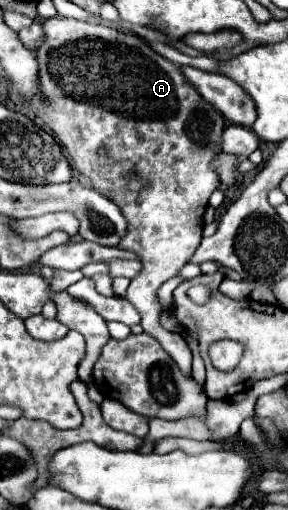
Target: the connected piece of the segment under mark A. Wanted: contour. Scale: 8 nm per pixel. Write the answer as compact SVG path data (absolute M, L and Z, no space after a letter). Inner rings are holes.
M63 16L43 20L43 30L45 40L37 48L39 94L43 102L35 104L33 110L47 122L57 142L63 146L71 166L93 186L95 192L119 204L127 220L127 232L119 242L119 250L133 252L143 264L143 272L131 280L125 298L139 310L143 330L151 334L177 362L181 372L189 376L191 350L181 334L169 332L159 324L163 308L159 304L157 290L163 282L179 274L201 244L207 200L219 188L219 176L211 168L211 162L219 154L217 144L225 128L225 118L181 76L179 66L155 54L133 34ZM131 172L135 172L135 176L143 176L143 180L151 180L151 184L143 188L143 192L131 192L131 188L127 188L127 176L131 176Z

